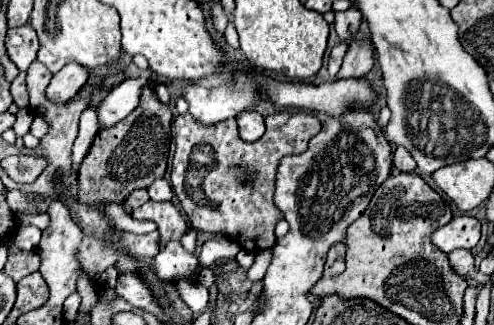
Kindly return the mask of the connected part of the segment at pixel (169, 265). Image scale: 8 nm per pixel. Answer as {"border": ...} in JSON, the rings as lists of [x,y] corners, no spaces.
{"border":[[[169,240],[165,248],[153,258],[153,266],[159,278],[163,280],[179,280],[179,278],[195,278],[201,272],[199,260],[195,254],[189,254],[179,240]]]}

